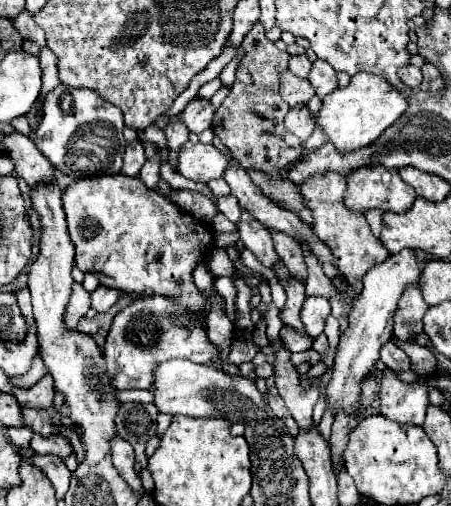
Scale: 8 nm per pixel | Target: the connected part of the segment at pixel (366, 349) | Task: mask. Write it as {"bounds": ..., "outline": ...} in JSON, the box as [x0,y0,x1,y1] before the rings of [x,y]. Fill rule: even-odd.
{"bounds":[327,249,421,413],"outline":[[[403,249],[397,255],[391,255],[381,265],[369,269],[369,273],[363,277],[363,291],[359,301],[353,303],[353,311],[349,315],[349,327],[341,335],[337,355],[335,355],[333,377],[327,387],[327,399],[333,413],[337,407],[351,413],[359,405],[359,385],[363,377],[373,371],[379,359],[381,345],[391,339],[397,301],[401,299],[401,295],[409,285],[417,283],[419,275],[421,275],[421,267],[417,263],[415,249]]]}

